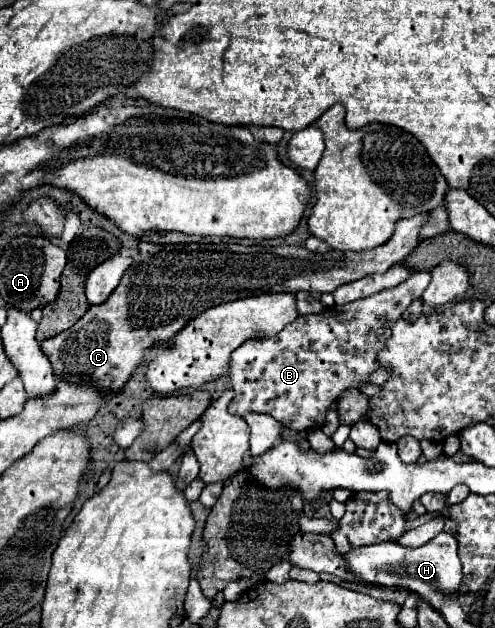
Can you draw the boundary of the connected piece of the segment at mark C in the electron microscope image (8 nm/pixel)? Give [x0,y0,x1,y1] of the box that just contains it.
[42,212,430,392]

